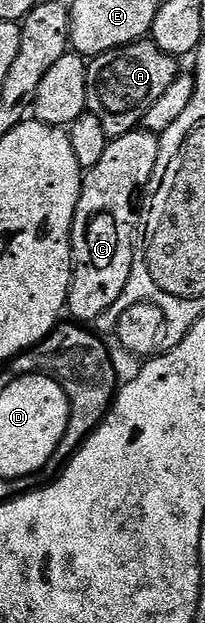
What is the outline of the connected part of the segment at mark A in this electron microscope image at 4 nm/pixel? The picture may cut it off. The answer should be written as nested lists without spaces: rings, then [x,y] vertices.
[[[152,40],[133,41],[92,58],[87,65],[87,109],[103,123],[109,138],[134,132],[144,122],[145,113],[171,87],[179,75],[178,58],[159,51]]]

